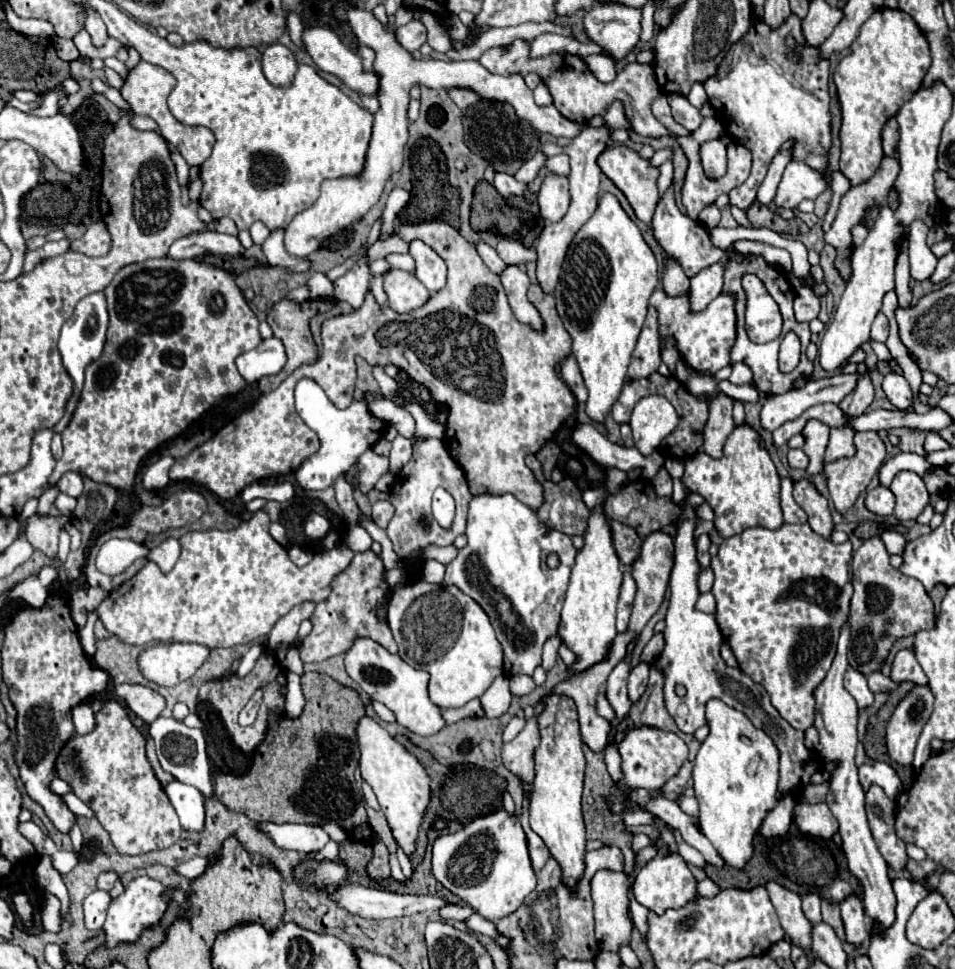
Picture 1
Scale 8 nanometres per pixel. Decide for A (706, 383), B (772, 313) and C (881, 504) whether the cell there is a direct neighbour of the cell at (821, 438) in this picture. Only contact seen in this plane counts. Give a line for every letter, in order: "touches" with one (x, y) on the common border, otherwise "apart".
A: apart
B: apart
C: apart

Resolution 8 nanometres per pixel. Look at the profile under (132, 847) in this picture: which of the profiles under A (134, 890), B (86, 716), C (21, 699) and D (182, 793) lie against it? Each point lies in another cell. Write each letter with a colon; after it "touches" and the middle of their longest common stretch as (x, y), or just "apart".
A: apart
B: touches (90, 730)
C: touches (58, 752)
D: touches (173, 807)

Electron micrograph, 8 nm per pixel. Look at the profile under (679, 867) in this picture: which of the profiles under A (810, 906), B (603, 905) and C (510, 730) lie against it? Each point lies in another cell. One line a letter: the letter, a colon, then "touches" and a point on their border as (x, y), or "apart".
A: apart
B: touches (631, 886)
C: apart

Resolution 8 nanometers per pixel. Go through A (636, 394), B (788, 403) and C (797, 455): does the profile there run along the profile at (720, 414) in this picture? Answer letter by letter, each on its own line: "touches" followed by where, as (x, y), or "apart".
A: touches (704, 428)
B: apart
C: apart

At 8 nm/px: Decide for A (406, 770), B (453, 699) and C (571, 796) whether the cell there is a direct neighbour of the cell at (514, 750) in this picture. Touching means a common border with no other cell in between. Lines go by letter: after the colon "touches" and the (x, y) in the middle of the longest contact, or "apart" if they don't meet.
A: apart
B: apart
C: touches (539, 742)

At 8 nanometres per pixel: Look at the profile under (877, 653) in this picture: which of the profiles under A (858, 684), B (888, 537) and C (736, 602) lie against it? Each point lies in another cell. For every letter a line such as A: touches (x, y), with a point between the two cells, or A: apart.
A: touches (857, 671)
B: touches (884, 545)
C: touches (851, 583)

